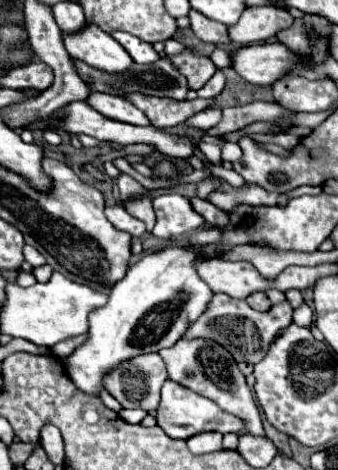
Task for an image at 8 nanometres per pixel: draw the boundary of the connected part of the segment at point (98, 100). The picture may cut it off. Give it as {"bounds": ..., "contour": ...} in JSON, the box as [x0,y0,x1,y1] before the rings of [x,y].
{"bounds":[86,93,150,125],"contour":[[[92,93],[92,97],[88,97],[86,103],[110,119],[130,125],[150,125],[150,119],[124,97],[116,97],[108,93]]]}

